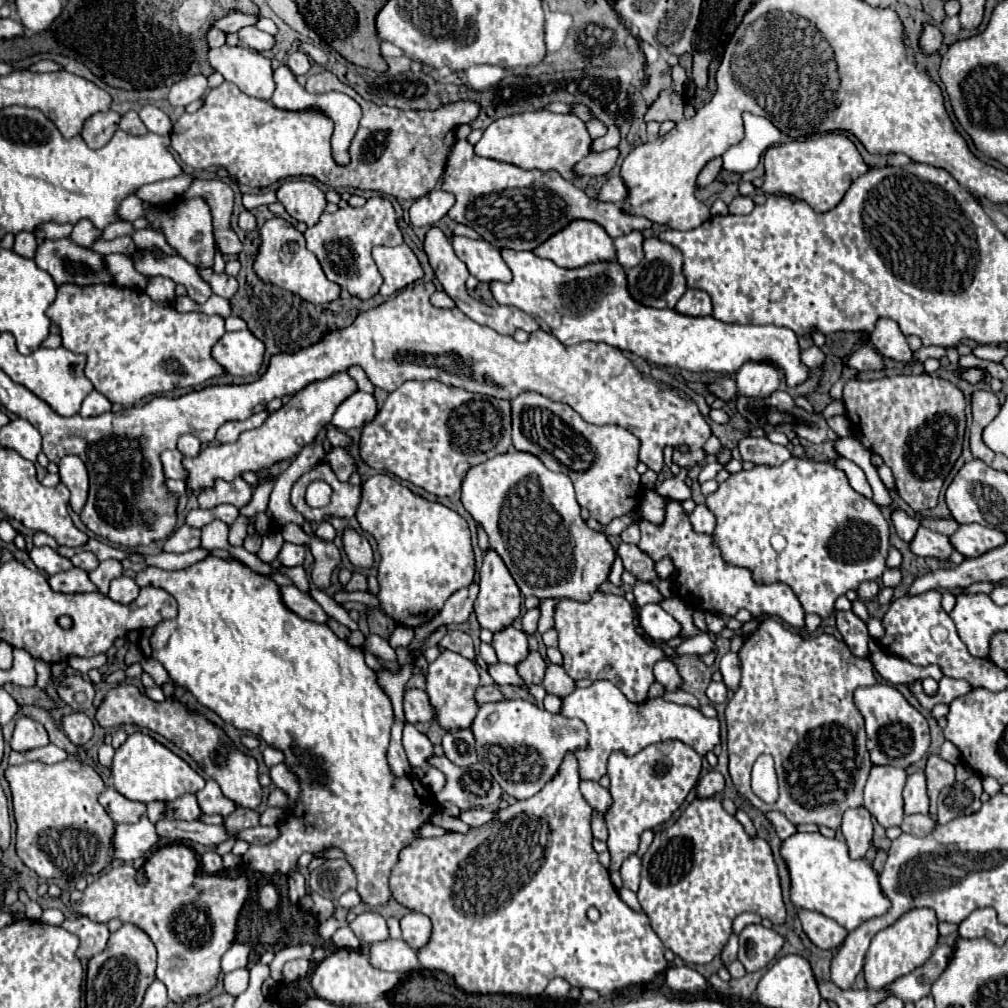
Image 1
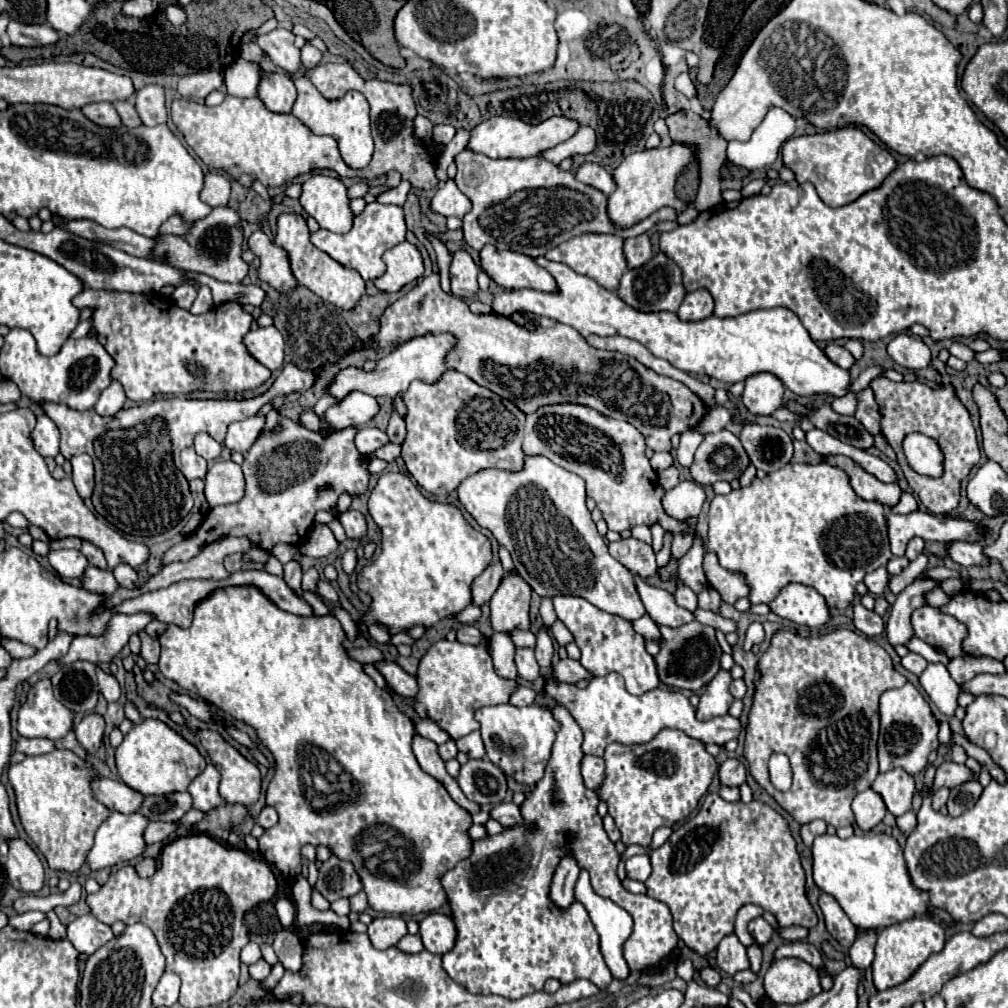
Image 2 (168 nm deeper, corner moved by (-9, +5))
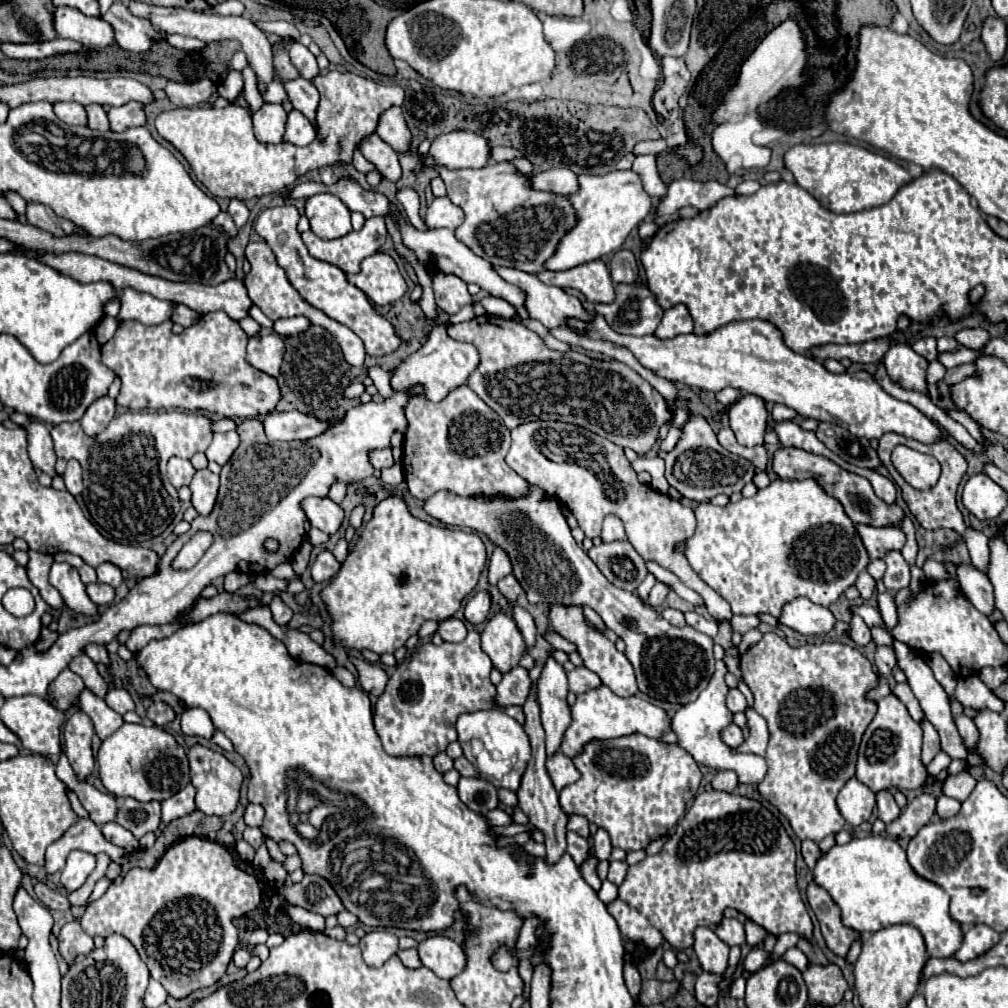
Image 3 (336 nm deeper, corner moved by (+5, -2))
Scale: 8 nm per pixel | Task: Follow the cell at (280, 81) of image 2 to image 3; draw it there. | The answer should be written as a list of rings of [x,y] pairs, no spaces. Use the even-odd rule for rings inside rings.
[[[266,103],[260,111],[252,113],[254,119],[254,131],[256,131],[256,139],[260,143],[282,143],[282,135],[286,129],[286,111],[282,105],[274,105],[274,103]]]

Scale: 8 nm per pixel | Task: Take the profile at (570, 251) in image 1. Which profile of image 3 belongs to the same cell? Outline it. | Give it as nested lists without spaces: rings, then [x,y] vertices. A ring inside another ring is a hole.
[[[600,259],[566,271],[542,271],[538,279],[546,285],[578,289],[590,303],[614,301],[614,285],[608,267]]]

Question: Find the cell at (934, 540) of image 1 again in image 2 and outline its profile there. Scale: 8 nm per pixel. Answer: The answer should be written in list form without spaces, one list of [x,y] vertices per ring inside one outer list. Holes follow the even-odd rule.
[[[970,542],[948,544],[948,556],[962,566],[984,564],[984,560],[986,560],[986,556],[982,554],[982,546],[980,544],[970,544]]]

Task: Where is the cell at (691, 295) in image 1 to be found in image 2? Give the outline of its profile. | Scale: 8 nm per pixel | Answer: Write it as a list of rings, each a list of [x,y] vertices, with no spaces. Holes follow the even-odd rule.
[[[704,288],[688,292],[682,306],[678,308],[678,316],[682,320],[704,320],[712,314],[714,314],[714,298]]]

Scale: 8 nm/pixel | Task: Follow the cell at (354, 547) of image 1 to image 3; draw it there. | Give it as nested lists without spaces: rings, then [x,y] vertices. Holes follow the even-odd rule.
[[[306,497],[302,501],[302,511],[306,513],[312,527],[334,535],[344,519],[344,511],[330,497]]]

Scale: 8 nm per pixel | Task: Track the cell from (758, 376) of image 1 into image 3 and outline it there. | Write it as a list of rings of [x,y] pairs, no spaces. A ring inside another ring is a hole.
[[[742,395],[732,405],[728,417],[730,417],[730,427],[740,445],[756,447],[756,445],[764,443],[768,411],[760,397]]]

